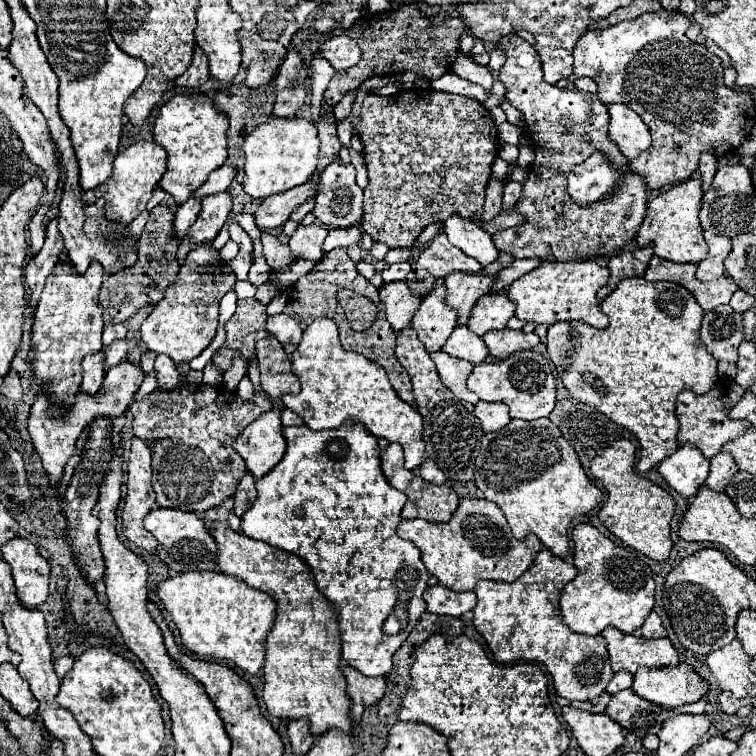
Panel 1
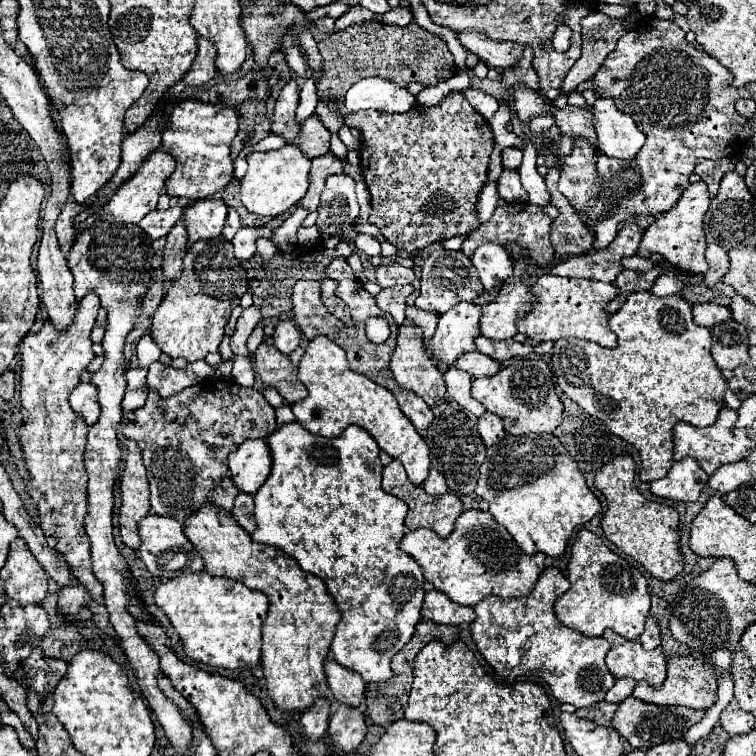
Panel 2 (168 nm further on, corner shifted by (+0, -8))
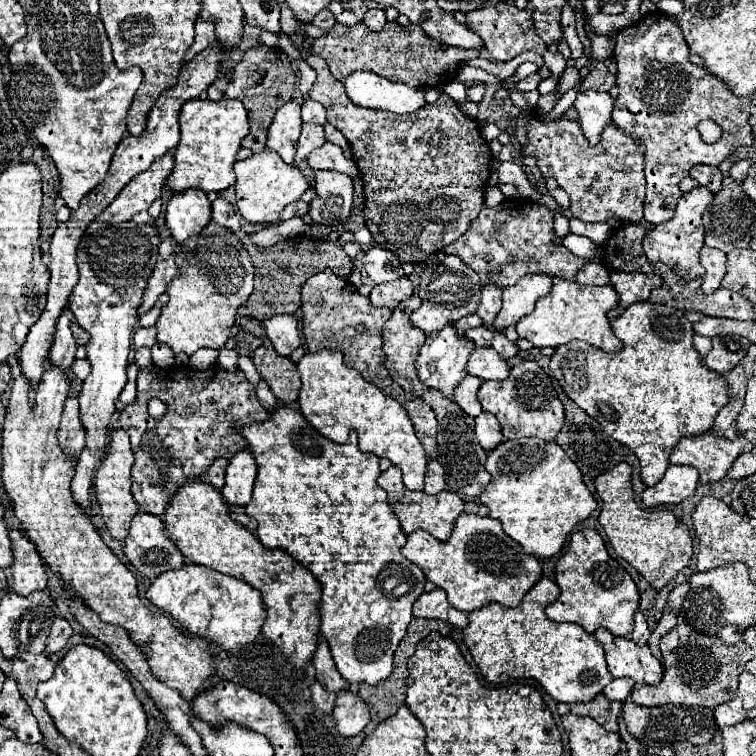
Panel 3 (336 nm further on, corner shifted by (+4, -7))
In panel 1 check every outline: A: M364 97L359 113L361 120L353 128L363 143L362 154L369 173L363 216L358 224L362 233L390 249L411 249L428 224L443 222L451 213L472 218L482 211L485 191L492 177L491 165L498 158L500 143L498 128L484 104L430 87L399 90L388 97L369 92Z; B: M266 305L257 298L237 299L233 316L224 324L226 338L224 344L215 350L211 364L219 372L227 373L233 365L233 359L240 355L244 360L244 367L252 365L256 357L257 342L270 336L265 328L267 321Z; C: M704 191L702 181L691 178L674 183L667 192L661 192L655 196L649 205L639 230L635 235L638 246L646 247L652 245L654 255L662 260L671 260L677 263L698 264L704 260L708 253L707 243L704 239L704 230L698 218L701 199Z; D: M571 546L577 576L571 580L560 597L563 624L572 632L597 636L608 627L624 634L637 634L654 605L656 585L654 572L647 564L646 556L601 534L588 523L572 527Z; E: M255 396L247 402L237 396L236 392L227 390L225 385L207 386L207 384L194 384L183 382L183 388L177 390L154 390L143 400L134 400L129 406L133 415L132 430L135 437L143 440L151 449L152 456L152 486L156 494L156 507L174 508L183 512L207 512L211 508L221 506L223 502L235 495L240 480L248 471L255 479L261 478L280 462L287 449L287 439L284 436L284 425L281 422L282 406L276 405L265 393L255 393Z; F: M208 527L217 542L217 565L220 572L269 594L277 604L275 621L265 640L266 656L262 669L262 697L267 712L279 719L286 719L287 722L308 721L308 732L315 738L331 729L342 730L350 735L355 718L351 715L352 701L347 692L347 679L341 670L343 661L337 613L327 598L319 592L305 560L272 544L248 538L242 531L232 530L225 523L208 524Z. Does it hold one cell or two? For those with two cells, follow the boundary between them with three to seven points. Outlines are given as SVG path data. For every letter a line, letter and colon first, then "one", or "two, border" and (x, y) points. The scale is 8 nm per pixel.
A: one
B: one
C: one
D: one
E: two, border (275, 404), (255, 419), (232, 444), (247, 470)
F: one

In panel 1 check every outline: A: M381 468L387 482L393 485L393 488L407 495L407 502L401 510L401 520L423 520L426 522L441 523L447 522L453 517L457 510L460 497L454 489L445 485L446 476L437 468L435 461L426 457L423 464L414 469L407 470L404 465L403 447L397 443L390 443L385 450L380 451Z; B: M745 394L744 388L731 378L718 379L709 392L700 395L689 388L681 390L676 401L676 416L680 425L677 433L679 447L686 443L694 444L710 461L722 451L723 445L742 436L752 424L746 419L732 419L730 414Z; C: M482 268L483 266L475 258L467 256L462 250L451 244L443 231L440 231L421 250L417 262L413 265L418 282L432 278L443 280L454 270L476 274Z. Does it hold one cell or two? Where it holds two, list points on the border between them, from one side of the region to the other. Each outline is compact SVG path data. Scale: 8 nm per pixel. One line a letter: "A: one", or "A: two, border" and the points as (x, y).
A: two, border (414, 471), (416, 475), (426, 481), (444, 485)
B: one
C: one

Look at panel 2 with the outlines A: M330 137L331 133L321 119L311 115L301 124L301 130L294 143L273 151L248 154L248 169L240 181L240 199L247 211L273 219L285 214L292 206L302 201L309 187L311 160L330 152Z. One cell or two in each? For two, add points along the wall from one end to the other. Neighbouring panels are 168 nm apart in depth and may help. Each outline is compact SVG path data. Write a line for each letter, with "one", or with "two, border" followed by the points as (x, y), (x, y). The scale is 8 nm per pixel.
A: two, border (295, 142), (299, 150), (310, 161)

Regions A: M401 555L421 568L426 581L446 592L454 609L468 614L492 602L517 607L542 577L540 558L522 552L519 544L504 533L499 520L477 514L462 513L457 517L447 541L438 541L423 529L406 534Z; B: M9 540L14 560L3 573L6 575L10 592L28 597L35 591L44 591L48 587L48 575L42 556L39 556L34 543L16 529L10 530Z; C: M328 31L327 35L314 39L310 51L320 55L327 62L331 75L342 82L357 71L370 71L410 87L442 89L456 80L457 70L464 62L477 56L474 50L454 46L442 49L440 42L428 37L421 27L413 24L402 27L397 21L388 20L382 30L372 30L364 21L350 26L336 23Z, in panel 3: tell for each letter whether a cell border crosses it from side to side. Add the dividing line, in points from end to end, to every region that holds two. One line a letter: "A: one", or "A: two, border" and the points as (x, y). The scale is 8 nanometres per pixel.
A: one
B: one
C: one

